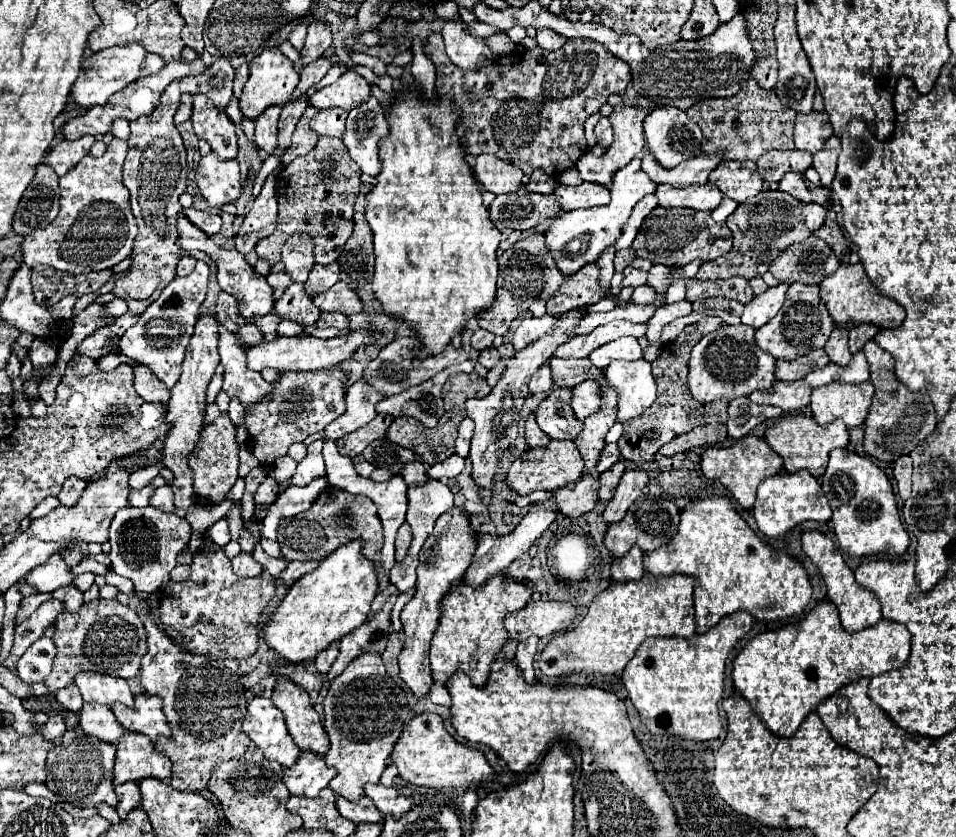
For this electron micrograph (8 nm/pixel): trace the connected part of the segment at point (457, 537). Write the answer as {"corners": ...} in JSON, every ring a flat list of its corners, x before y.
{"corners":[[453,508,445,512,437,524,435,524,435,534,425,542,421,550,421,562,417,566,417,586,415,586,415,596,409,600,409,604,401,612,401,624,403,624,403,650,397,656,399,662,399,676,403,682,411,688,415,698,425,698,433,686,431,678,431,668,429,668,429,642,431,636,437,628,439,622,439,604,447,590,453,586,453,580,461,582,465,576,467,566,473,560,475,548,477,548,477,536,471,528,471,522,461,508]]}

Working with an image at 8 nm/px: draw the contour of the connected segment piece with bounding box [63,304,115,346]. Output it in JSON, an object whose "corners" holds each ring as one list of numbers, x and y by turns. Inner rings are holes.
{"corners":[[89,304,81,314,77,314,73,318,73,330,71,330,71,336,63,342,63,344,71,344,71,346,77,346,79,342,83,342,89,334,93,334,97,328,103,328,103,326,109,326,111,322,115,320,105,320,101,316,101,312,105,310,103,304]]}

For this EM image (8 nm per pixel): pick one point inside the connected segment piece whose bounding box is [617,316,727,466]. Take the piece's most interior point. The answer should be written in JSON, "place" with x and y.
{"place":[675,411]}

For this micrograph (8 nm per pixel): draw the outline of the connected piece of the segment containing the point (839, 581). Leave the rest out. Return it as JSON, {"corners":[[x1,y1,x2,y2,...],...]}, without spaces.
{"corners":[[807,530,801,536,801,544,803,544,803,552,813,560,813,564,819,566,823,580,827,584,827,596,837,606,841,624,849,634,865,630,881,620,881,606,879,606,877,596,871,590,863,590,863,586,857,584,853,570,845,564,841,552,835,548,835,544,825,534,821,534,817,530]]}

